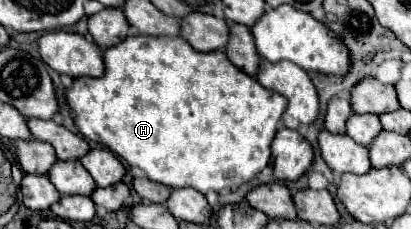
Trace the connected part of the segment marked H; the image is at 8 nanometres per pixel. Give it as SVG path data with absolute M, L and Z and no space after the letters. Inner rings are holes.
M128 35L118 47L110 47L102 53L104 57L104 75L102 77L76 77L72 81L72 87L64 91L64 99L72 111L74 117L74 125L78 127L78 131L90 139L96 141L100 145L104 145L106 149L110 149L112 153L116 153L118 157L122 157L130 167L138 167L144 171L144 175L150 181L158 181L162 185L168 185L172 189L176 187L194 187L200 193L206 191L222 191L222 189L232 189L232 187L240 187L242 183L250 181L256 173L260 173L268 161L270 161L270 143L276 135L276 127L282 119L282 113L286 109L286 97L282 97L276 91L270 91L266 87L262 87L254 77L246 75L244 71L240 71L238 67L234 67L224 51L210 51L210 53L198 53L194 51L182 37L148 37L148 35Z

